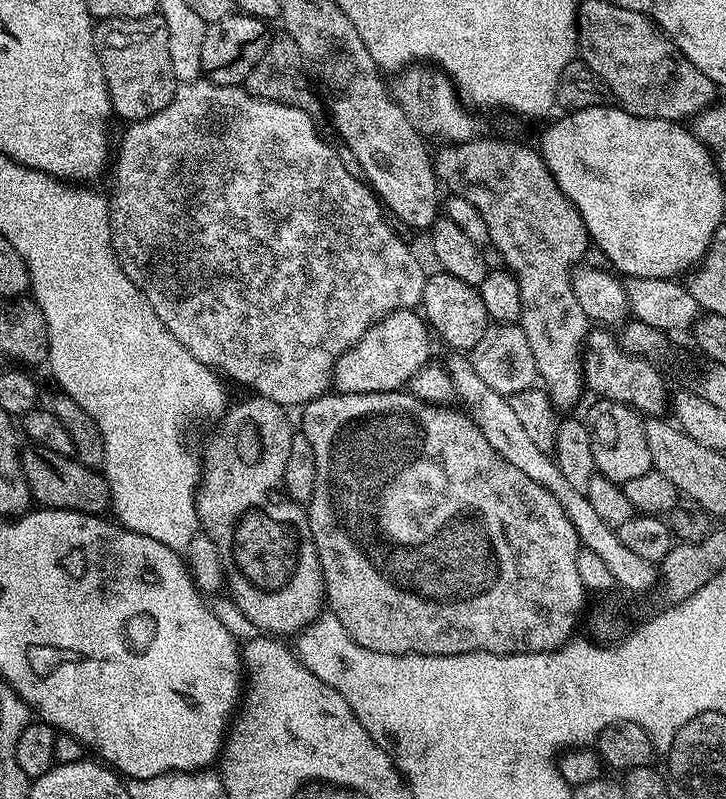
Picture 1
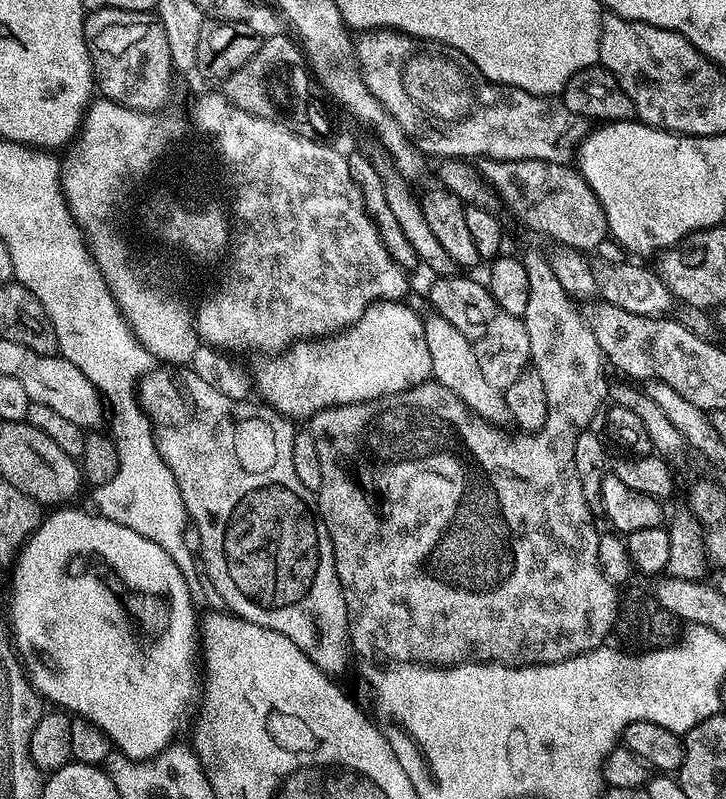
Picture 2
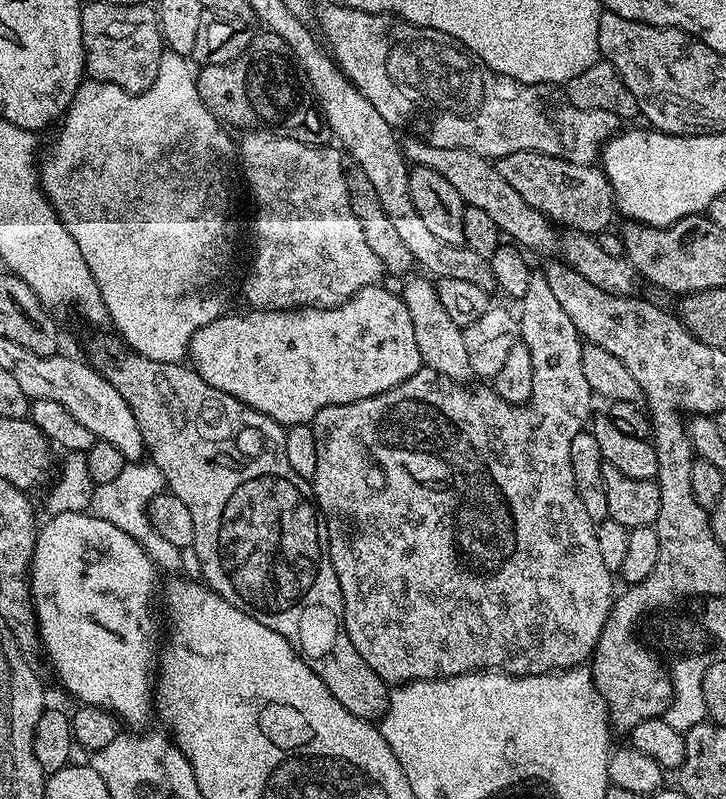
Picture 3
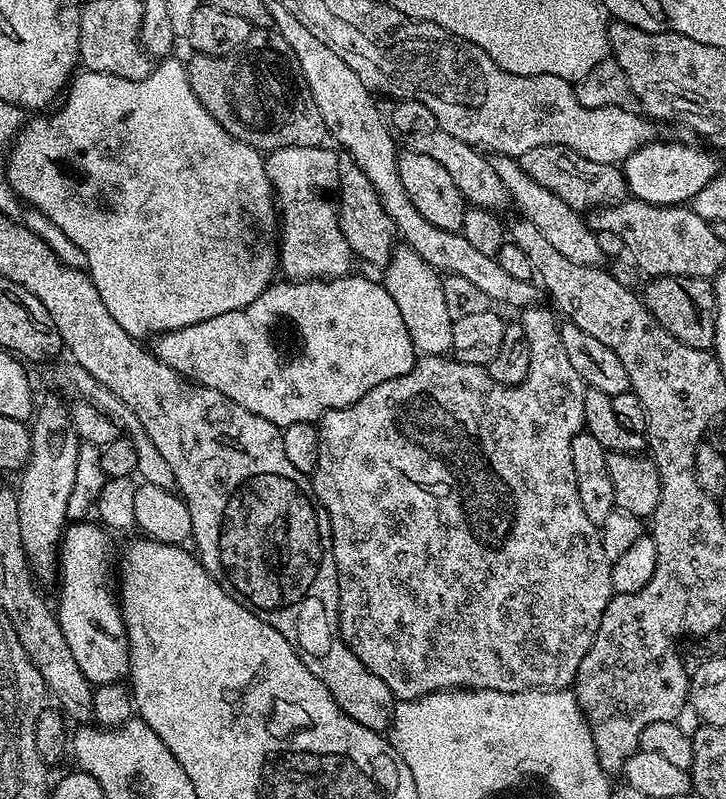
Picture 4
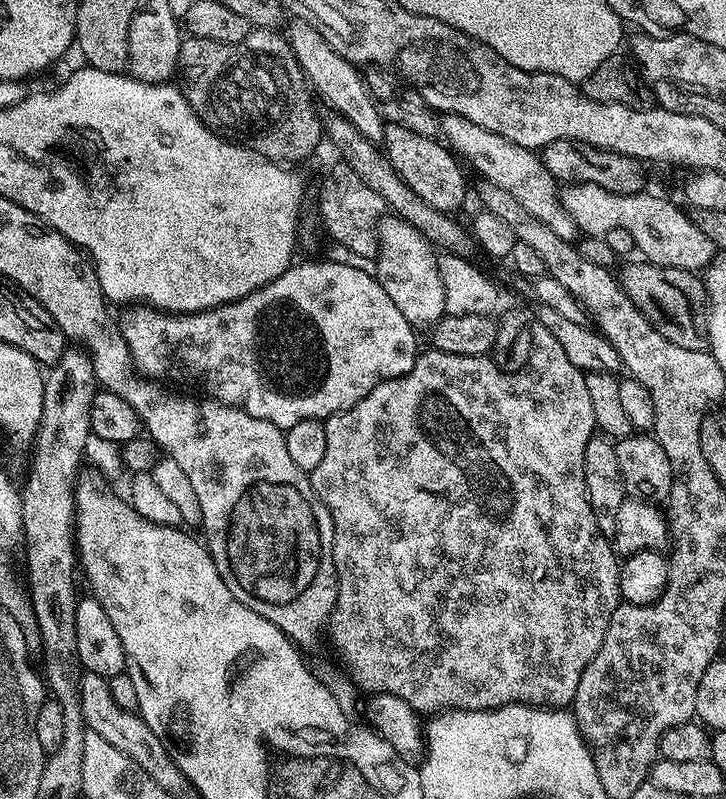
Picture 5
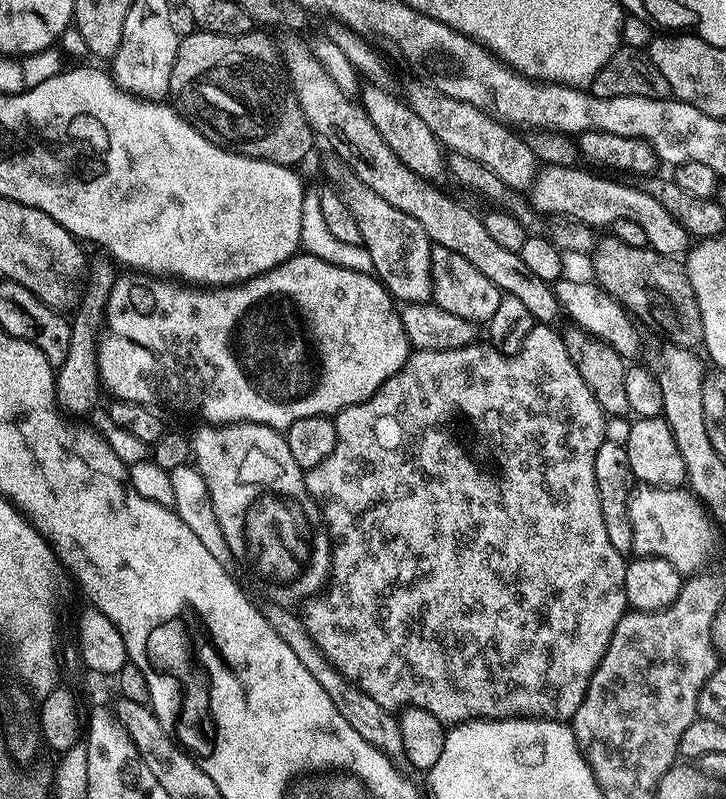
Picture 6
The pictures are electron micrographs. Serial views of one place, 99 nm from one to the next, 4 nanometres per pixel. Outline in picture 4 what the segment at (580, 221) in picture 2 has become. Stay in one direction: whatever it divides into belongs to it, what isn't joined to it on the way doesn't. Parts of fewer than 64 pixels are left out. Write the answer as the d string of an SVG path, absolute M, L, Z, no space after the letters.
M534 146L534 150L526 150L526 154L518 159L522 170L530 174L538 186L546 186L546 190L558 194L566 206L578 213L584 214L610 204L621 204L623 200L629 199L628 183L617 165L590 162L590 158L582 158L582 154L569 152L566 146Z

